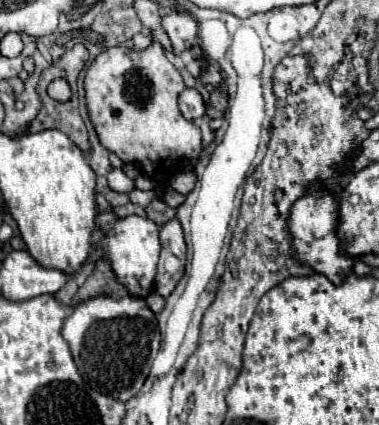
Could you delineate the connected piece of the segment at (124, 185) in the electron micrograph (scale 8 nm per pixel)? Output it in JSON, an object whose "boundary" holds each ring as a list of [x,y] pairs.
{"boundary":[[[112,169],[108,173],[108,185],[116,193],[130,193],[132,189],[136,189],[134,179],[130,179],[122,169]]]}

